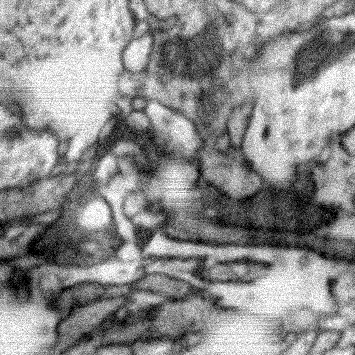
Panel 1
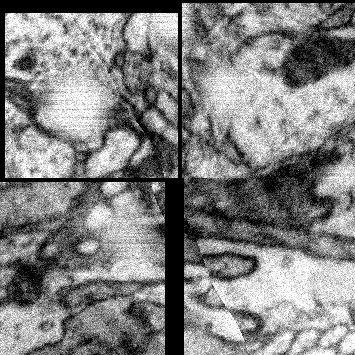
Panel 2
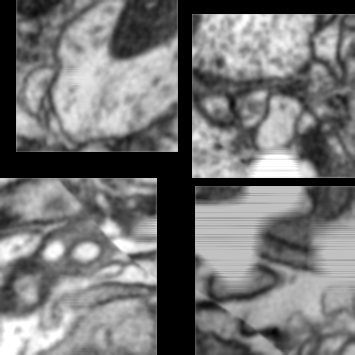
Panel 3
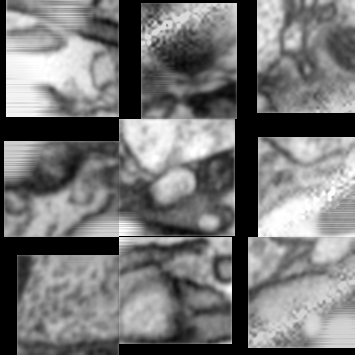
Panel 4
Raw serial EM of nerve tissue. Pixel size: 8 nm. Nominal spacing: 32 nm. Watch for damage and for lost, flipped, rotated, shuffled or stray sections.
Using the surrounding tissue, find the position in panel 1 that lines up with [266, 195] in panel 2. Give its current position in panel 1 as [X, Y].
[274, 205]

